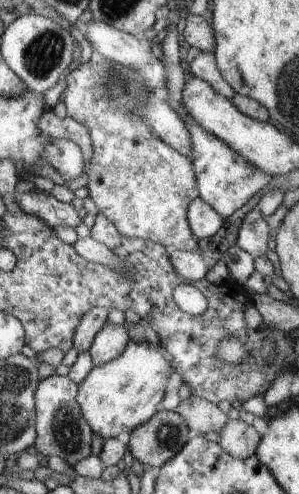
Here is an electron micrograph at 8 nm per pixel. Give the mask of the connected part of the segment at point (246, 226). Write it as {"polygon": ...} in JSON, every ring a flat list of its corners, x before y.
{"polygon":[[253,209,241,222,236,246,254,258,267,255,267,243,271,237,271,229,258,209]]}

